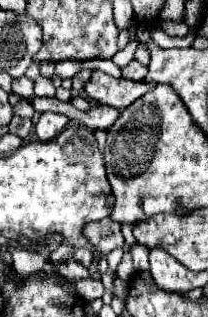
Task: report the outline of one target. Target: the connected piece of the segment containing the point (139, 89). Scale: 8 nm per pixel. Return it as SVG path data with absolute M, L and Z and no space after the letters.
M92 70L92 78L84 86L84 90L92 100L102 102L102 104L110 104L118 110L124 110L134 100L144 96L148 90L152 90L152 86L154 84L136 82L136 80L128 80L128 78L116 80L112 76L104 74L102 70Z

